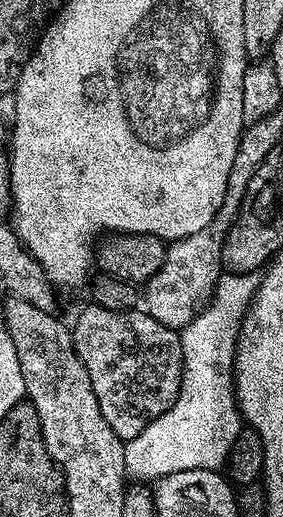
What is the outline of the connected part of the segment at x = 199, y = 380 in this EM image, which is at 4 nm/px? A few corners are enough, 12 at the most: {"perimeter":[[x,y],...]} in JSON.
{"perimeter":[[222,271],[180,329],[179,394],[125,441],[126,477],[226,467],[233,359],[261,272]]}

